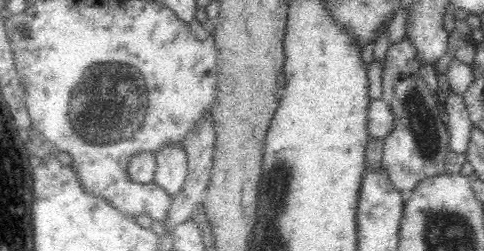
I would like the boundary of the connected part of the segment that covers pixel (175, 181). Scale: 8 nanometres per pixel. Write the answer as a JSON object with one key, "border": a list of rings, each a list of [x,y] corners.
{"border":[[[183,142],[164,144],[155,151],[155,172],[152,184],[162,187],[172,197],[182,187],[188,171]]]}

